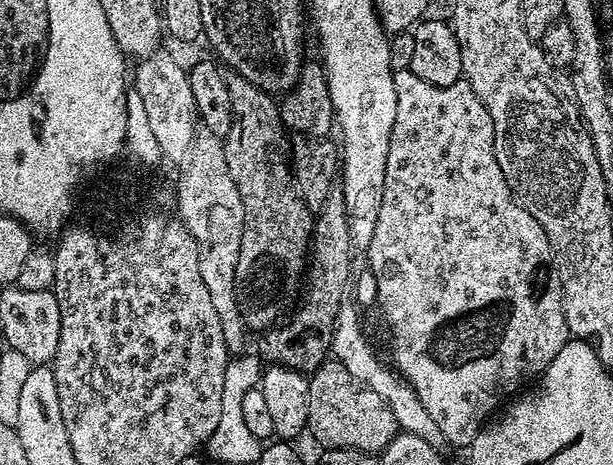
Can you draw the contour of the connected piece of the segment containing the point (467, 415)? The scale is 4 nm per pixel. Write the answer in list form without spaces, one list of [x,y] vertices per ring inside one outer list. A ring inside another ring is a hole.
[[[397,70],[394,73],[394,92],[398,96],[398,112],[394,116],[394,128],[386,156],[386,188],[382,192],[378,225],[374,227],[374,236],[366,251],[368,264],[376,277],[375,305],[380,306],[385,320],[388,321],[388,330],[392,333],[392,358],[396,361],[394,366],[400,377],[412,386],[418,400],[422,402],[430,417],[438,423],[438,429],[442,431],[442,436],[446,436],[448,443],[453,447],[468,448],[489,421],[488,413],[503,398],[511,399],[533,380],[539,379],[550,360],[554,360],[554,356],[558,356],[558,352],[562,352],[562,348],[569,342],[562,284],[558,280],[558,272],[552,266],[550,240],[546,240],[542,224],[538,224],[538,220],[534,220],[534,216],[530,216],[527,208],[518,201],[498,164],[494,152],[494,124],[490,120],[490,112],[486,104],[482,104],[471,84],[461,80],[449,86],[435,86],[414,76],[412,70]]]

